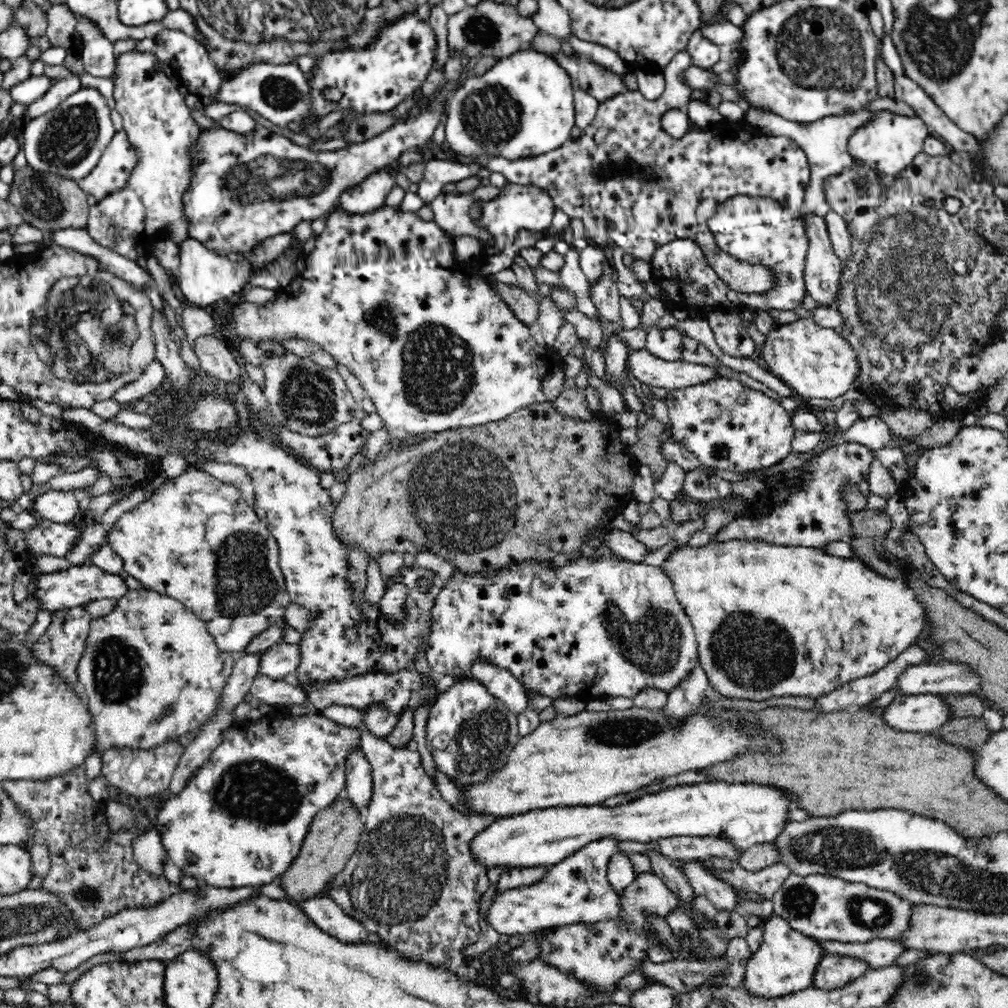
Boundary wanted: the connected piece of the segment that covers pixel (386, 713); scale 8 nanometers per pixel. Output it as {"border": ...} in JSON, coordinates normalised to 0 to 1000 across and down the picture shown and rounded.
{"border":[[[371,694],[355,704],[362,724],[377,734],[387,732],[399,714],[399,707],[389,705],[382,694]]]}

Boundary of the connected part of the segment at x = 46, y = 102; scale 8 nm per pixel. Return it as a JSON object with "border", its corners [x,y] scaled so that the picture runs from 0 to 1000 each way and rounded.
{"border":[[[68,70],[65,71],[50,81],[48,90],[40,100],[34,101],[27,107],[26,118],[34,118],[37,115],[46,113],[46,111],[55,109],[62,101],[66,99],[67,95],[78,91],[80,87],[81,79],[79,79],[79,75]]]}

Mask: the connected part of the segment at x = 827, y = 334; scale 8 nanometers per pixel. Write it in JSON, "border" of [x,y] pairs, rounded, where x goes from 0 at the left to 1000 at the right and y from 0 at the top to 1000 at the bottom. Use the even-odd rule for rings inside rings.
{"border":[[[807,315],[772,322],[761,331],[759,344],[751,353],[764,371],[786,385],[793,397],[827,397],[845,387],[855,371],[853,355],[845,340],[835,329],[817,325]]]}

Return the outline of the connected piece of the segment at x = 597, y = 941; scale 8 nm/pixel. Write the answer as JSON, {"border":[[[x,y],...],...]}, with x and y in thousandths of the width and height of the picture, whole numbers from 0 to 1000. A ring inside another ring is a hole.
{"border":[[[635,865],[629,867],[629,873],[613,886],[613,906],[610,909],[602,910],[601,913],[591,913],[589,915],[578,915],[566,918],[555,918],[552,920],[539,935],[539,946],[542,954],[567,965],[571,970],[588,974],[594,980],[607,978],[613,974],[617,968],[626,964],[636,962],[636,956],[644,952],[644,946],[648,938],[655,935],[653,926],[647,919],[647,911],[662,911],[671,904],[677,904],[681,910],[692,917],[706,919],[709,915],[711,901],[707,895],[697,889],[679,890],[672,885],[672,882],[665,881],[655,869],[645,865]]]}

